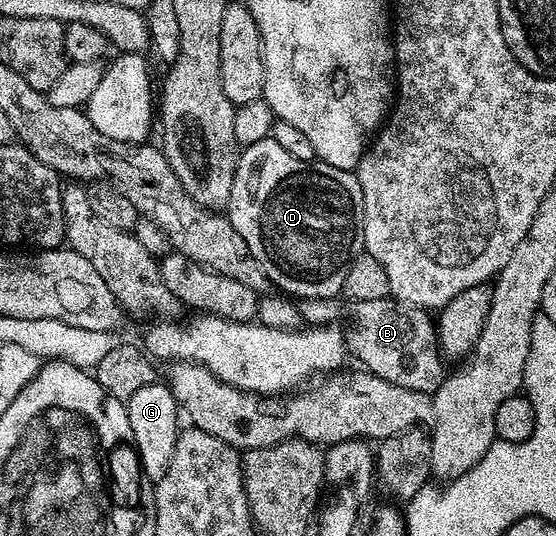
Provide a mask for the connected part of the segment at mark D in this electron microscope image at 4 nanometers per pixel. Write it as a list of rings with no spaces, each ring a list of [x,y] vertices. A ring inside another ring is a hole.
[[[272,138],[242,147],[225,217],[237,228],[241,240],[249,244],[249,252],[266,272],[268,283],[297,300],[342,295],[349,264],[363,250],[363,193],[358,177],[318,160],[297,160]]]

